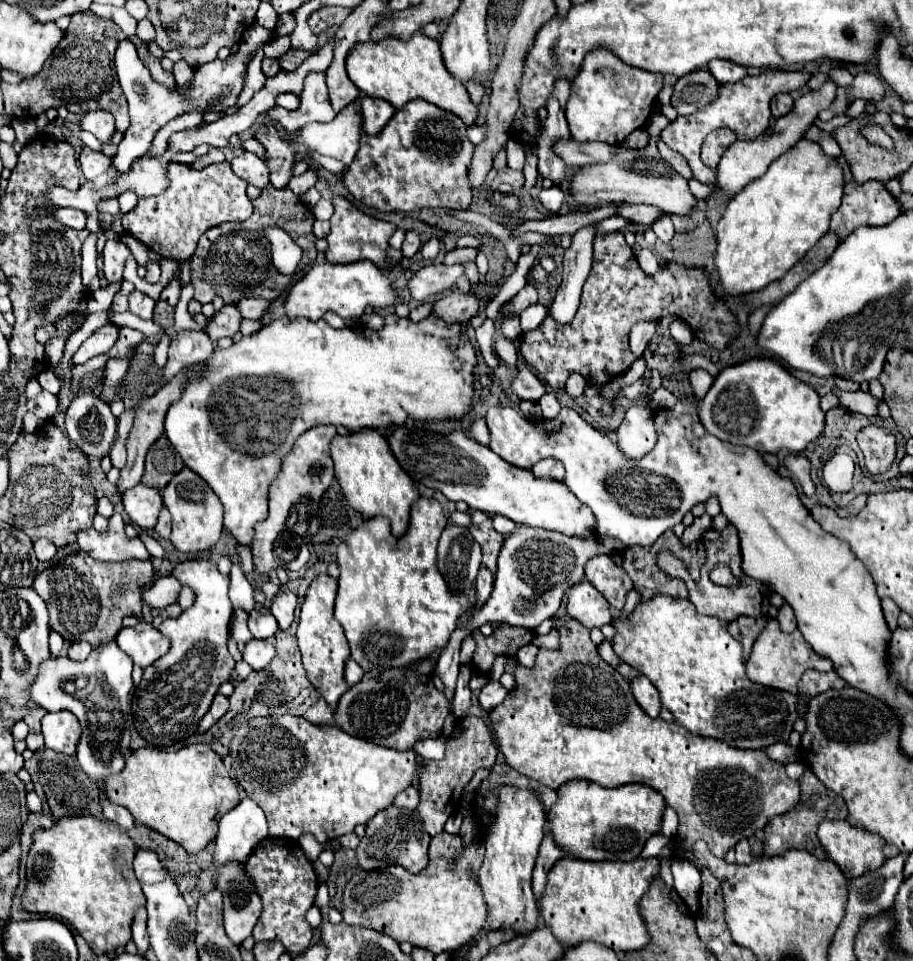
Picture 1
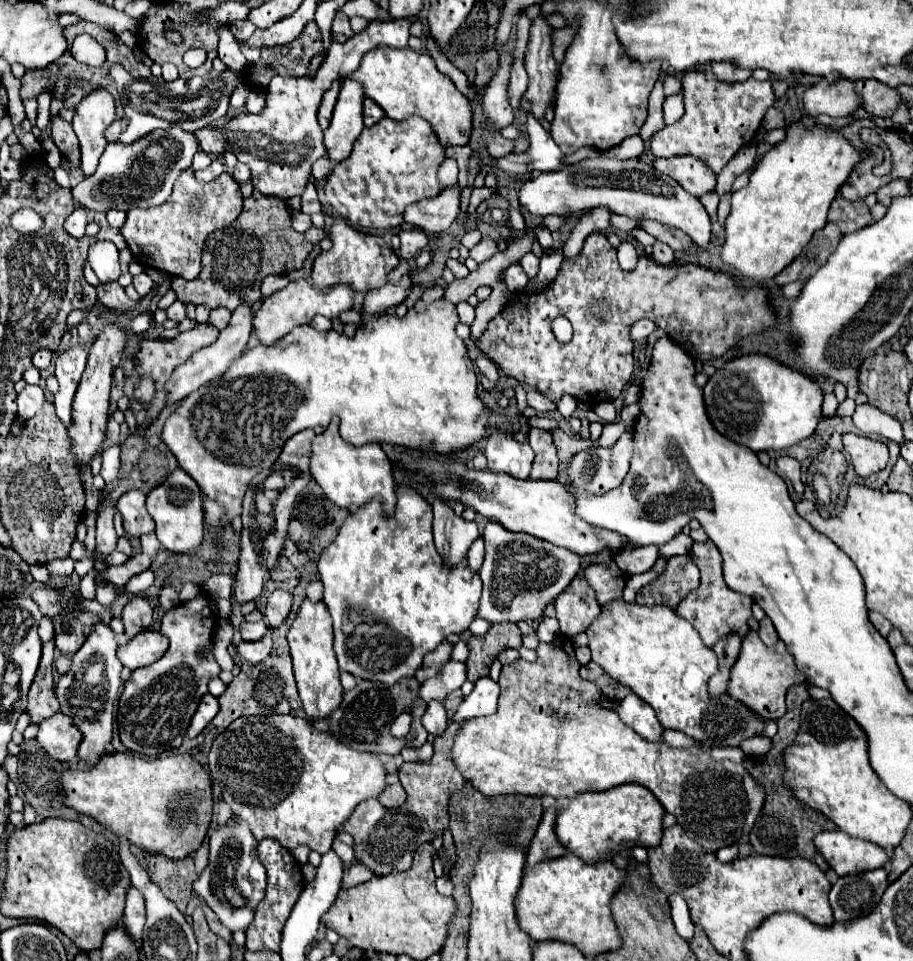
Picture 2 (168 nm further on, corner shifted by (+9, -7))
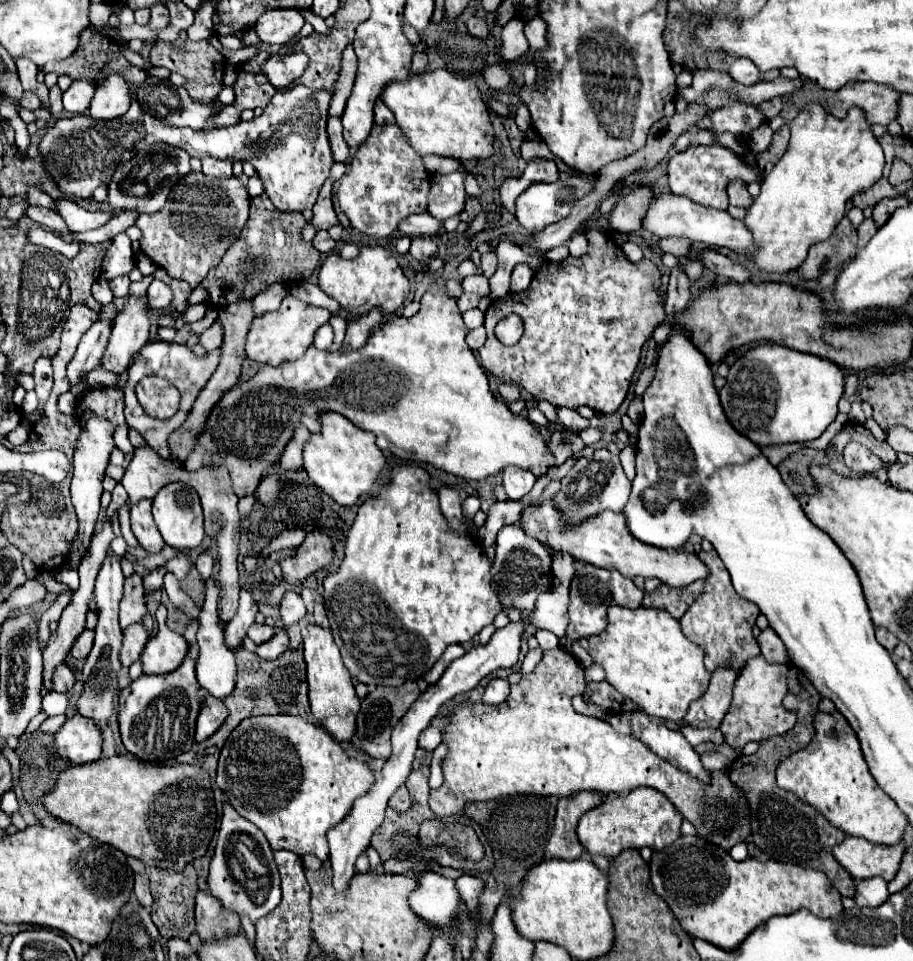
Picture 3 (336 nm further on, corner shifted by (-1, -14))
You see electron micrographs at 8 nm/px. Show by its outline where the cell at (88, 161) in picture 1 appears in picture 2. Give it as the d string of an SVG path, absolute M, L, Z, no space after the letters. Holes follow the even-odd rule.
M51 115L51 135L53 135L53 141L55 145L59 147L59 151L69 151L71 153L71 167L73 169L79 169L79 141L77 141L77 135L73 133L73 127L71 123L67 123L61 115Z

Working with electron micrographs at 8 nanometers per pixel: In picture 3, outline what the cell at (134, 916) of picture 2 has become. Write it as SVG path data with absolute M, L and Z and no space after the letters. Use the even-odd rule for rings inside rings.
M135 874L135 896L143 908L151 908L153 896L149 892L149 878L145 874Z

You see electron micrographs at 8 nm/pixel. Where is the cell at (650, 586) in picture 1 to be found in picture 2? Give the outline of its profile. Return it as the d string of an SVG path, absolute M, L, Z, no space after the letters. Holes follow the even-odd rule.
M673 557L669 561L679 561L679 563L667 563L663 577L659 577L657 581L653 581L653 591L649 595L637 593L637 603L639 605L667 605L671 609L675 609L681 599L697 589L699 585L699 569L685 565L685 557Z

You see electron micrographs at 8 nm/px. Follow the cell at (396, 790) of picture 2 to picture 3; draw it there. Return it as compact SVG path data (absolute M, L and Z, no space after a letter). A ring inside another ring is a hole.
M405 786L397 788L397 792L389 798L389 808L399 810L399 812L407 812L411 808L411 796L409 796Z

